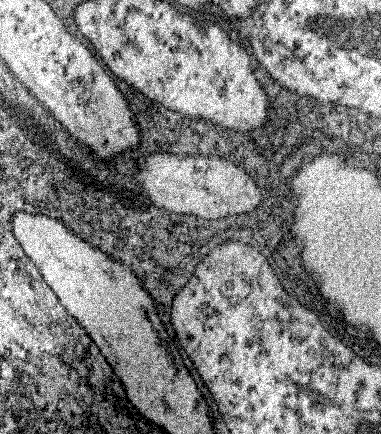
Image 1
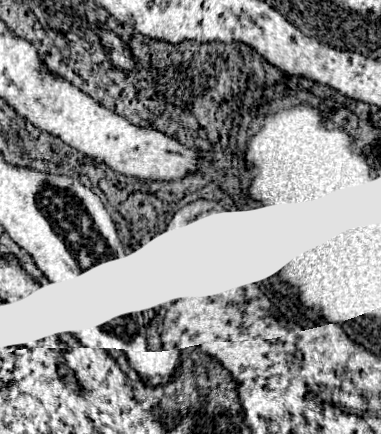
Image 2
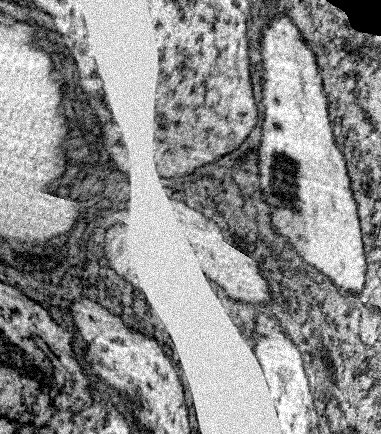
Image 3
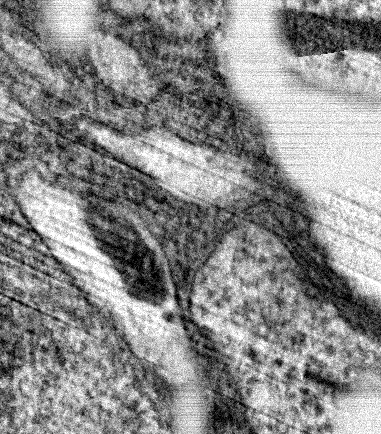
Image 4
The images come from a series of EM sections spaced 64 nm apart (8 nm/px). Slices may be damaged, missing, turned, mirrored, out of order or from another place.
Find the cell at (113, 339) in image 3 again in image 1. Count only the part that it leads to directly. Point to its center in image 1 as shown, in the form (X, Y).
(192, 69)

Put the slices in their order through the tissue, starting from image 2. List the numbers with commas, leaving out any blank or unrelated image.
2, 4, 3, 1

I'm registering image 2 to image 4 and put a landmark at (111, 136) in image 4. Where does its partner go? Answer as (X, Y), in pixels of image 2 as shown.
(67, 123)

